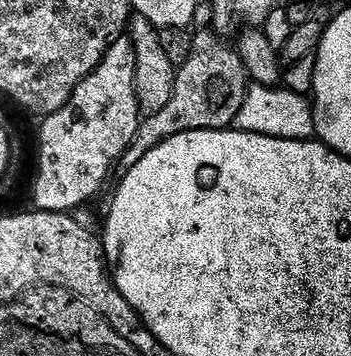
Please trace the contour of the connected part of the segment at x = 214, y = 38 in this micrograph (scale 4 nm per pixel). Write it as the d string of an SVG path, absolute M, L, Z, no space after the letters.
M197 29L193 33L194 48L190 48L186 64L182 64L176 71L174 96L170 96L170 104L166 104L162 112L147 115L141 121L136 139L120 157L121 167L127 168L138 164L138 160L142 160L146 152L158 148L158 144L182 132L227 130L235 123L238 112L246 100L250 79L244 61L240 59L239 49L229 39L221 38L215 29L207 29Z

